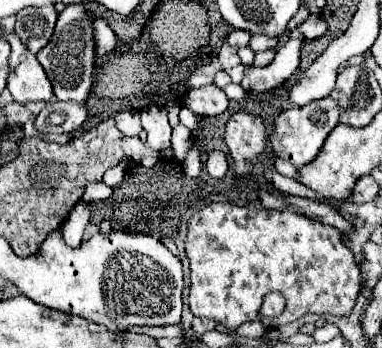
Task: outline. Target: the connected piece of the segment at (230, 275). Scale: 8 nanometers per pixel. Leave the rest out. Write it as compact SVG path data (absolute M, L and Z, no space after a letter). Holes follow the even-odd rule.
M209 203L189 221L185 251L191 267L189 305L193 315L219 321L231 331L255 319L259 319L265 327L281 327L305 313L349 315L361 289L361 271L351 249L345 245L345 235L333 225L319 223L293 211L267 211L235 207L229 203ZM273 291L283 295L285 309L279 317L263 317L259 313L263 297Z

